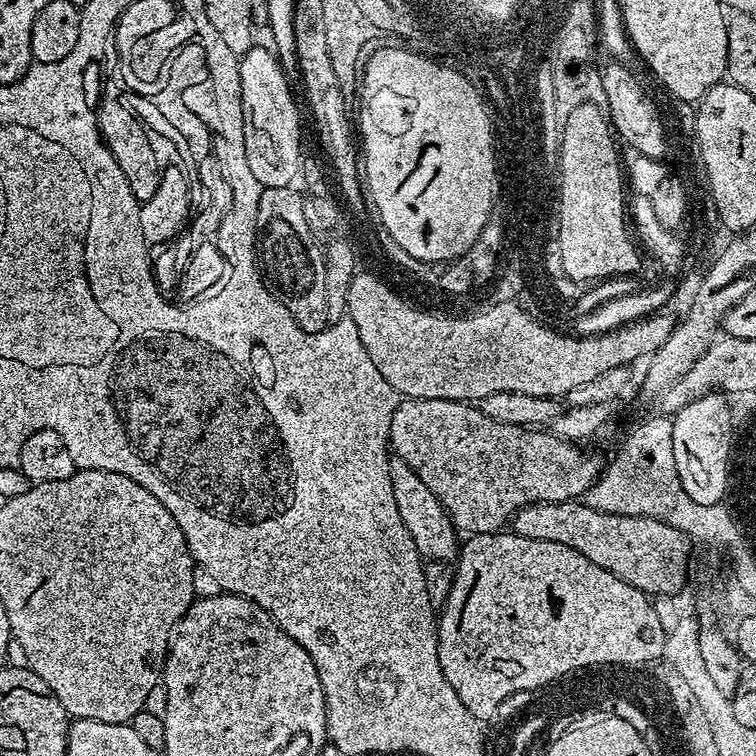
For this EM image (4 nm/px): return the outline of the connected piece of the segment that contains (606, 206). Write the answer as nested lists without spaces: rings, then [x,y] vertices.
[[[580,104],[562,120],[559,155],[559,214],[562,266],[568,280],[599,282],[609,277],[626,276],[640,271],[640,256],[628,237],[630,224],[626,219],[626,180],[620,177],[620,156],[616,153],[617,137],[598,104]]]

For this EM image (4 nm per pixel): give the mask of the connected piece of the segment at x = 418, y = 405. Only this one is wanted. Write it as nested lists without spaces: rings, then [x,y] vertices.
[[[407,398],[401,399],[399,406],[394,410],[394,418],[392,419],[392,434],[390,437],[390,448],[395,455],[402,458],[402,462],[406,462],[406,466],[410,466],[410,470],[414,470],[414,474],[418,474],[418,478],[422,478],[422,482],[426,482],[426,486],[430,486],[430,490],[438,498],[438,502],[442,502],[442,506],[448,512],[448,517],[452,519],[453,524],[456,525],[457,529],[464,534],[479,534],[482,532],[498,532],[501,531],[511,521],[512,517],[516,515],[518,510],[522,510],[527,504],[545,504],[546,502],[566,502],[567,500],[580,500],[585,494],[589,493],[592,489],[593,484],[600,479],[602,475],[602,469],[605,467],[606,460],[603,460],[600,456],[595,456],[592,452],[583,452],[579,443],[563,440],[557,436],[552,435],[551,431],[541,430],[538,428],[523,428],[522,426],[510,426],[506,422],[498,422],[494,418],[490,418],[478,407],[475,403],[465,402],[462,400],[443,400],[442,398],[426,398],[425,400],[409,400]]]

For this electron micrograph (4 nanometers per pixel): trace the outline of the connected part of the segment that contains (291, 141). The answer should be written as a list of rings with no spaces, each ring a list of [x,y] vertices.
[[[253,46],[239,57],[240,89],[244,94],[246,131],[244,145],[254,170],[254,178],[264,188],[286,188],[301,175],[300,112],[288,85],[289,73],[277,59],[277,54],[263,46]]]

